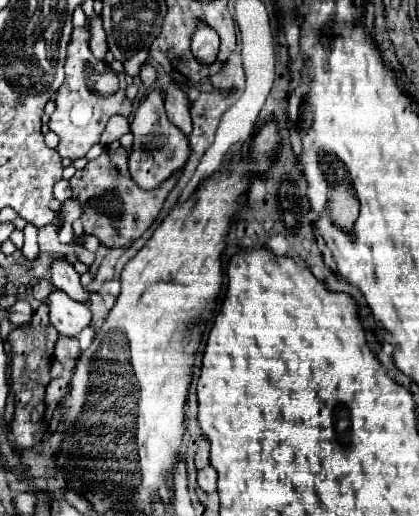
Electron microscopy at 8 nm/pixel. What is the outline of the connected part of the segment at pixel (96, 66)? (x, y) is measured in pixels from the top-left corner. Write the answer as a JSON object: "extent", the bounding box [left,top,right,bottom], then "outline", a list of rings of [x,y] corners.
{"extent":[49,20,133,158],"outline":[[[87,20],[85,26],[81,28],[73,28],[73,36],[71,36],[71,42],[67,46],[67,60],[65,60],[65,82],[63,86],[59,88],[57,92],[57,108],[55,112],[51,114],[51,122],[49,122],[49,128],[61,138],[59,140],[59,154],[63,158],[79,158],[79,156],[85,156],[87,150],[99,142],[103,130],[105,130],[105,124],[107,120],[113,116],[113,114],[123,114],[123,116],[131,116],[133,112],[133,102],[127,100],[125,96],[125,84],[119,86],[117,92],[113,94],[99,94],[95,90],[91,90],[87,86],[87,74],[91,70],[95,70],[97,74],[103,74],[103,72],[109,72],[109,66],[101,60],[97,60],[93,54],[91,54],[91,48],[89,48],[89,38],[91,38],[91,22]]]}

